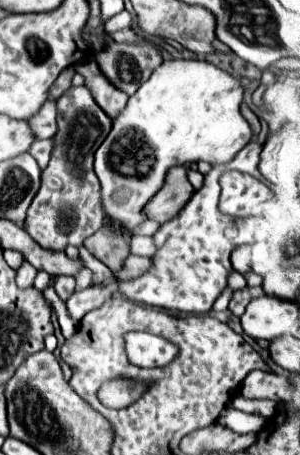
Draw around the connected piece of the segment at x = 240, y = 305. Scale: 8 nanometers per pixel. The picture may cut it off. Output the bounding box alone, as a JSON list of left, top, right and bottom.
[229,287,265,317]

